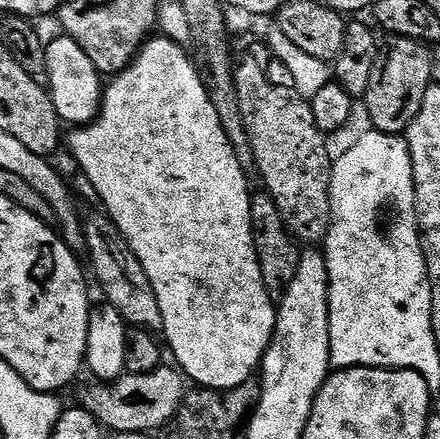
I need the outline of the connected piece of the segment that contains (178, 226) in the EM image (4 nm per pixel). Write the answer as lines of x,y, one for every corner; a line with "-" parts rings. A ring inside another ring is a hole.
151,37
139,50
133,62
105,83
102,92
102,107
98,109
94,121
71,129
68,134
68,146
69,142
70,154
74,157
75,164
82,169
82,174
90,181
95,196
102,201
101,209
107,218
114,221
116,228
120,228
128,248
132,248
136,260
140,260
152,284
152,292
156,292
156,300
160,304
162,317
160,330
161,333
166,333
165,345
169,353
170,350
174,353
175,360
173,361
180,367
181,373
191,383
208,390
227,390
247,382
261,367
262,357
266,355
266,349
270,347
278,311
268,288
264,288
264,276
260,276
260,264
254,247
252,216
250,215
251,183
247,182
244,172
236,161
236,154
221,128
220,118
212,106
212,100
209,99
204,84
201,83
197,69
191,61
191,55
179,43
173,42
168,37

